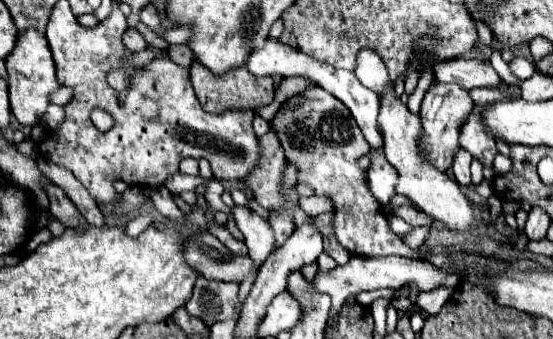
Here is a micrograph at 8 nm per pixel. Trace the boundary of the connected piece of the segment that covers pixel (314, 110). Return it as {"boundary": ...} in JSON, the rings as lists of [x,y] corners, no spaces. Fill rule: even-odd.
{"boundary":[[[313,87],[303,95],[293,97],[293,107],[277,111],[271,121],[279,133],[285,157],[299,167],[299,183],[307,183],[317,195],[333,201],[333,225],[339,243],[353,255],[379,257],[379,255],[405,255],[421,259],[421,253],[409,249],[391,229],[379,203],[373,199],[367,183],[367,171],[357,165],[361,155],[369,153],[369,143],[361,135],[349,109],[323,91]]]}

